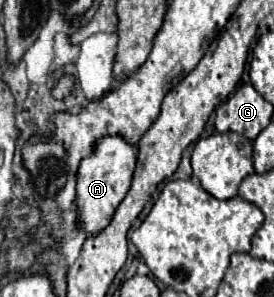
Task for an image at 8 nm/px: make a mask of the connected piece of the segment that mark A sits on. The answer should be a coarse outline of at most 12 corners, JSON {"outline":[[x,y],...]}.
{"outline":[[97,138],[77,178],[79,226],[97,234],[131,186],[137,146]]}

